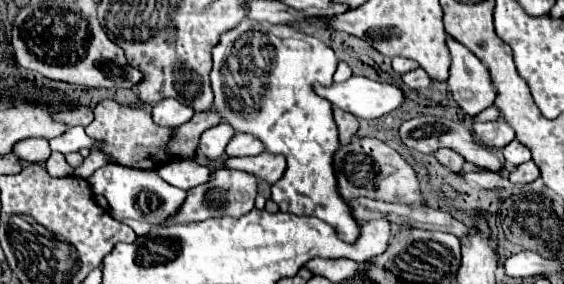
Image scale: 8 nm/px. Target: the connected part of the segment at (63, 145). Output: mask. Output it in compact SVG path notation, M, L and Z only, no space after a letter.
M74 126L74 128L68 128L62 136L50 140L50 148L54 152L62 152L62 154L68 154L68 152L80 152L80 150L90 150L96 142L92 138L88 138L88 134L84 132L84 126Z

